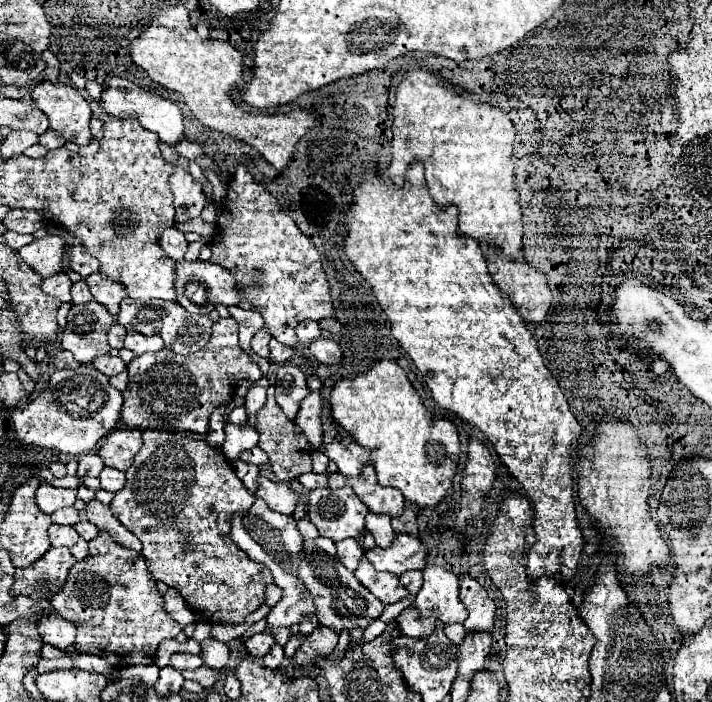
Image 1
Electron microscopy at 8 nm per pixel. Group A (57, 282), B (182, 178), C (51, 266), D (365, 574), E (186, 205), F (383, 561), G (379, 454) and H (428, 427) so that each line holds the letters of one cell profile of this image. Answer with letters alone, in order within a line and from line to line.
A
B E
C
D
F
G H

